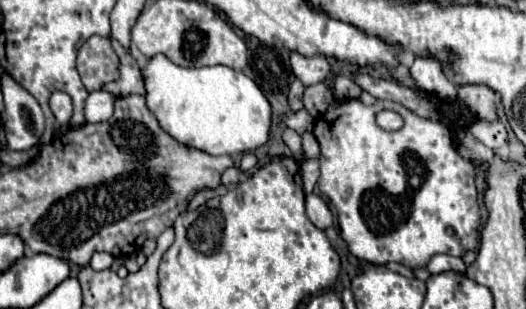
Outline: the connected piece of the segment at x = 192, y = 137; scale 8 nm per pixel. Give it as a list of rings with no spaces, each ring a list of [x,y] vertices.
[[[158,53],[142,67],[146,105],[160,127],[192,149],[208,155],[234,155],[252,151],[268,141],[272,109],[260,87],[242,71],[230,67],[180,67]]]

